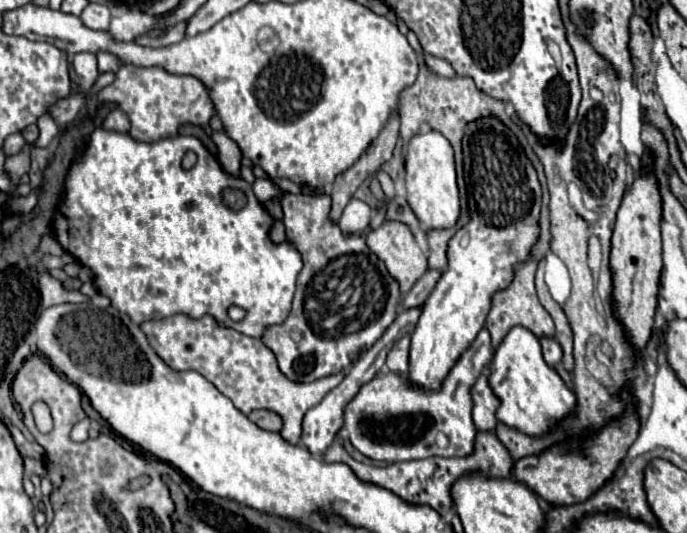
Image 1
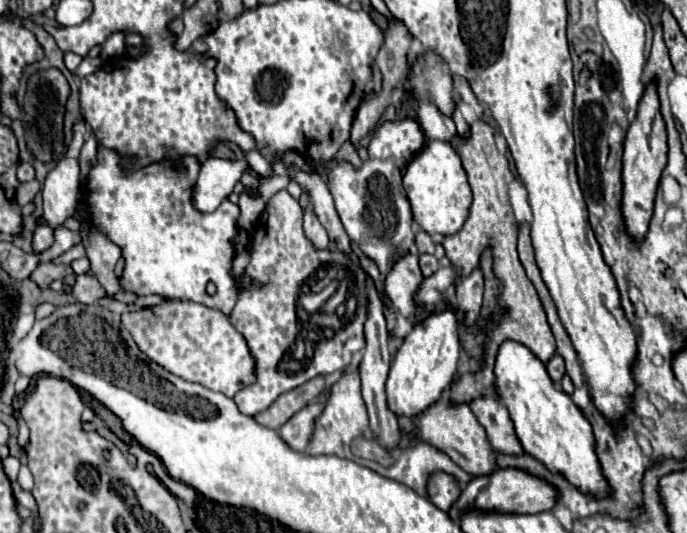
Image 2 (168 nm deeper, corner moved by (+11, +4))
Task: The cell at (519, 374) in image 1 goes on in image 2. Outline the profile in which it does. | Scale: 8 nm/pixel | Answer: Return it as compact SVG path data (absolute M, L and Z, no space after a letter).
M504 340L496 354L494 376L496 392L510 412L516 438L520 440L524 452L538 458L552 472L564 474L582 492L606 496L608 484L594 452L592 426L584 418L582 410L572 402L572 398L558 390L544 364L540 364L540 360L536 360L536 356L532 356L524 344L516 344L516 340Z

